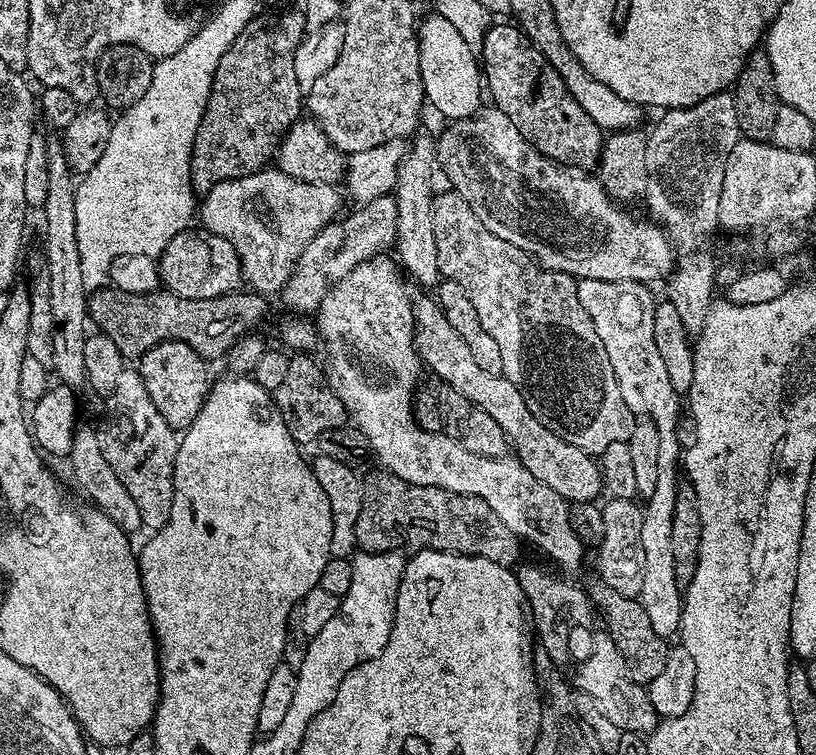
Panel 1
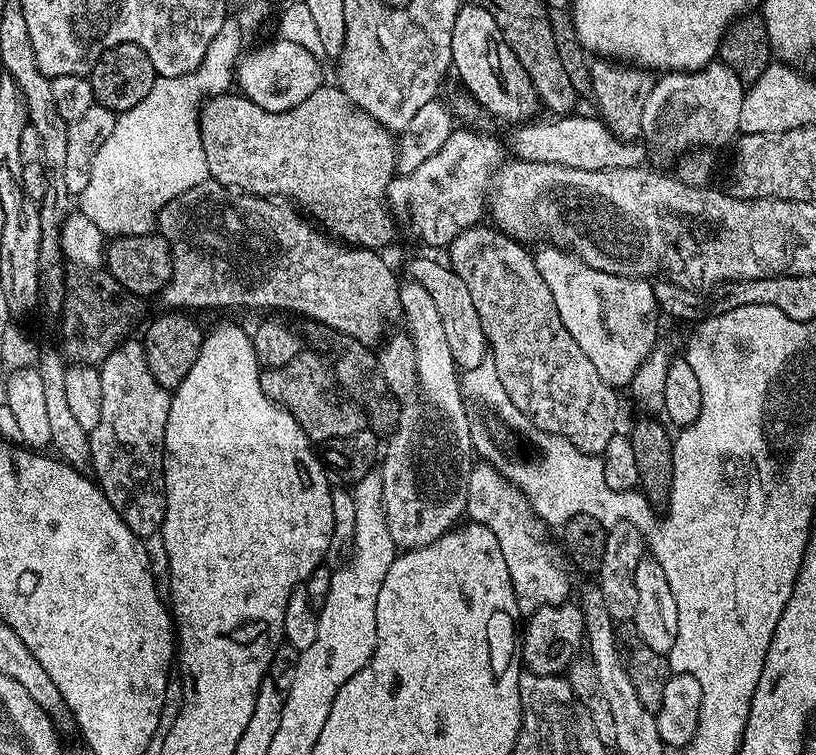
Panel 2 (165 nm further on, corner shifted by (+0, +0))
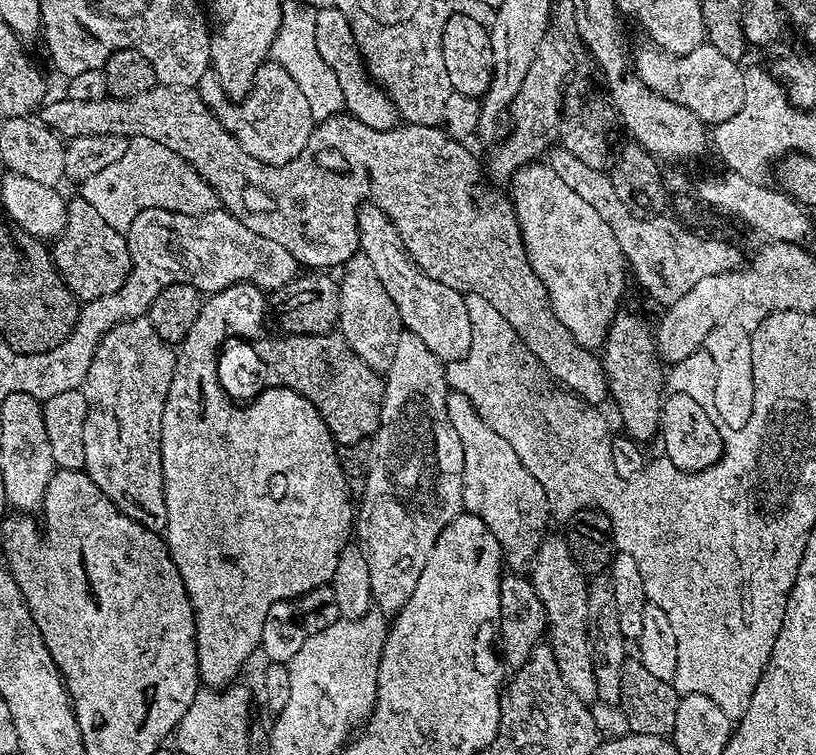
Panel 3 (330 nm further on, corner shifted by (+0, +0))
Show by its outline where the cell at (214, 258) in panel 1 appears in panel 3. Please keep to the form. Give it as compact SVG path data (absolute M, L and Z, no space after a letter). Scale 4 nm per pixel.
M73 196L73 200L71 197L67 201L66 226L55 237L50 251L65 286L77 301L87 302L117 292L132 273L132 259L127 235L110 226L110 222L106 222L106 218L102 218L102 214L98 214L98 210L94 210L94 206L90 206L84 196Z

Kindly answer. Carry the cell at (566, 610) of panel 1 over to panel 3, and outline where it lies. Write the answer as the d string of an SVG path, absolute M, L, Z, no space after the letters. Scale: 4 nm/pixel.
M449 391L448 417L450 426L454 426L462 442L463 511L486 522L490 534L494 534L498 542L503 563L507 567L508 564L512 567L509 569L527 569L549 531L547 530L550 516L548 499L538 478L534 478L534 474L530 474L530 470L522 466L518 454L514 454L514 446L510 446L510 442L502 438L502 434L494 434L494 430L490 430L490 426L482 422L482 418L474 410L467 396L460 392Z

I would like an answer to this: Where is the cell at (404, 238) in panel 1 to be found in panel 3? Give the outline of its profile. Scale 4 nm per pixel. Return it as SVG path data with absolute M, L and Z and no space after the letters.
M404 330L398 338L391 363L384 381L384 401L382 418L376 435L370 441L370 463L366 490L359 497L354 512L354 540L366 558L367 570L370 570L370 590L372 603L381 613L395 614L406 606L430 550L438 542L438 534L454 522L464 507L462 498L462 470L464 455L462 442L450 426L448 417L448 380L444 377L445 365L430 350L418 334Z

